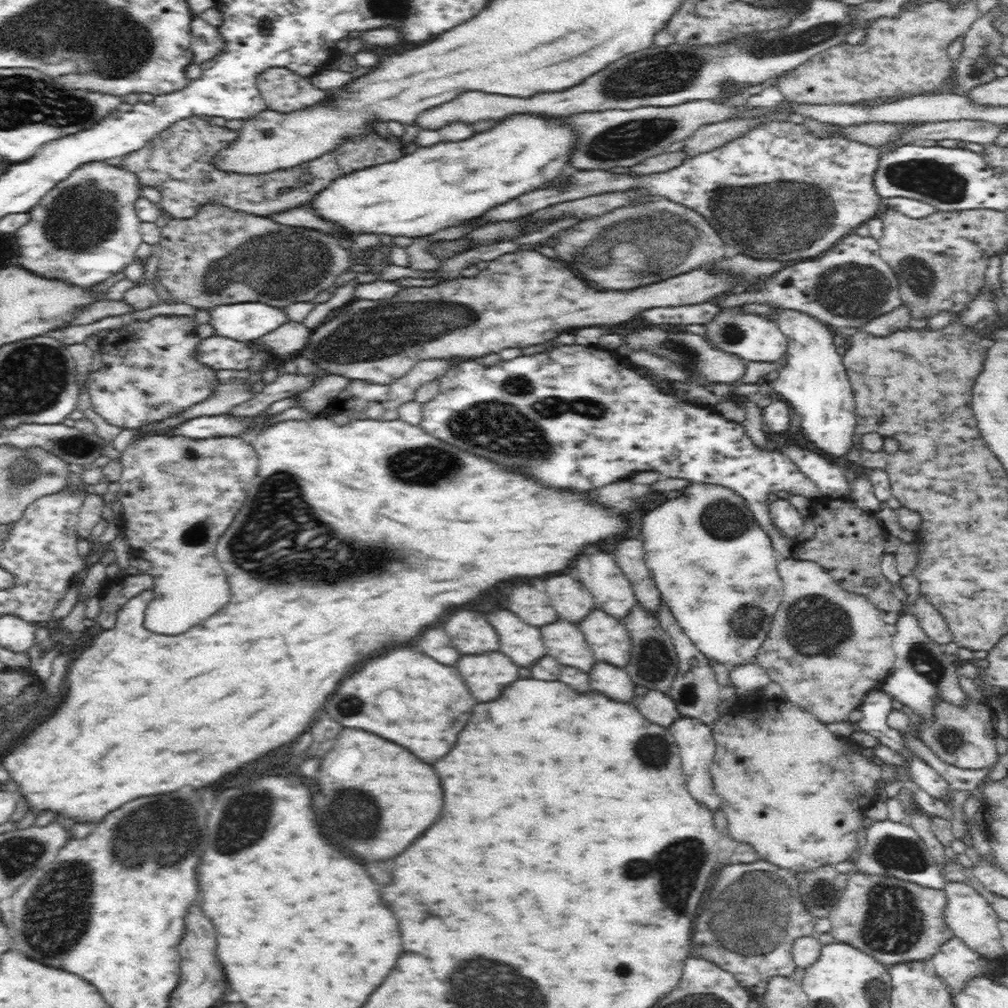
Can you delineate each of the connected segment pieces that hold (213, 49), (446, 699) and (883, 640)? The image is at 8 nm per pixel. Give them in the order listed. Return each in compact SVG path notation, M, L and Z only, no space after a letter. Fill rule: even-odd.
M194 14L190 21L192 62L196 64L213 57L222 46L217 28Z
M410 648L390 650L372 662L366 662L362 670L354 672L340 684L340 690L326 702L326 712L332 720L338 720L346 728L360 728L364 732L388 738L390 742L410 750L424 764L436 764L458 742L458 734L468 724L474 710L474 698L456 668L442 666L424 654L416 654Z
M779 558L777 569L781 579L783 580L783 596L782 602L780 602L779 609L772 617L770 630L768 631L766 640L759 648L756 662L766 670L768 676L771 678L771 682L779 684L784 689L784 694L788 701L795 704L799 709L805 710L812 714L818 721L822 723L839 723L847 721L850 713L856 710L864 698L866 698L866 692L872 690L872 688L881 688L882 684L886 680L890 670L895 661L895 652L893 649L893 630L884 623L882 619L882 611L877 609L876 606L868 601L864 596L860 596L856 593L850 593L841 587L840 580L832 577L828 574L820 564L810 562L808 560L796 560L790 558Z

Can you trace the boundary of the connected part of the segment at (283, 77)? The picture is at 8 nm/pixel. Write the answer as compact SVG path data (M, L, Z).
M270 69L256 82L262 93L265 110L280 114L324 106L335 97L330 89L320 90L309 77L288 69Z

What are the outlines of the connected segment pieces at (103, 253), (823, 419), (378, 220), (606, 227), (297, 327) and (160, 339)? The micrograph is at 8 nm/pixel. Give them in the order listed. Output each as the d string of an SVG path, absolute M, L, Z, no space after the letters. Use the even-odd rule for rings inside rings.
M116 163L81 164L27 212L28 222L15 232L20 246L19 266L48 278L66 279L81 287L122 273L135 262L135 251L143 243L142 219L136 213L142 187L136 171Z
M772 309L769 315L764 317L772 318L778 322L780 329L783 330L785 337L788 339L787 352L789 354L785 367L780 368L779 376L768 382L768 388L765 394L777 392L790 404L791 412L794 416L798 416L797 424L802 424L802 434L806 436L806 442L818 450L824 452L821 454L830 460L842 460L850 454L850 450L854 448L854 431L856 430L856 409L851 382L847 377L843 364L842 349L834 344L834 333L825 323L818 321L816 318L808 316L804 313L796 313L792 310Z
M538 113L511 114L495 122L492 128L475 132L466 140L420 146L414 153L398 160L348 174L324 190L320 198L316 198L316 210L324 218L340 222L352 230L352 234L409 238L431 235L450 226L478 219L496 206L559 181L562 174L569 172L568 168L573 169L572 156L578 150L579 140L579 130L572 126L572 122L568 124L565 117Z
M654 197L648 201L642 200L640 203L630 203L629 205L621 206L620 208L611 210L610 212L601 214L600 216L594 216L580 220L574 226L563 230L556 234L556 240L559 242L559 246L554 249L556 252L550 254L546 250L546 257L550 256L550 259L556 259L562 261L570 270L573 270L575 274L584 279L586 283L596 290L636 290L636 288L642 288L642 286L650 286L650 284L656 284L656 282L670 280L680 274L686 274L700 269L701 267L707 267L706 264L712 264L712 262L722 261L726 258L726 240L722 238L718 231L714 230L713 224L704 217L704 215L685 207L683 204L672 202L666 197Z
M290 321L280 328L276 328L274 332L258 338L258 340L248 340L250 344L268 345L269 350L277 357L299 356L302 350L308 346L310 342L310 334L312 329L304 326L302 322Z
M157 315L149 320L136 320L121 328L110 329L105 337L100 338L103 366L92 372L87 380L87 391L93 410L112 426L137 430L142 426L167 421L168 418L207 401L221 383L218 372L205 366L199 359L199 347L203 339L196 336L196 328L198 322L194 315Z

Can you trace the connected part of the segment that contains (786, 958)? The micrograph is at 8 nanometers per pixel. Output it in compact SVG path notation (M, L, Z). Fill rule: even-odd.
M758 860L752 864L730 864L719 871L718 880L711 886L708 900L699 909L700 922L695 921L692 937L692 956L707 959L722 970L731 972L741 986L754 997L764 994L772 977L790 978L796 968L792 956L792 946L798 938L817 937L817 916L804 905L800 892L800 878L786 869L780 869L770 862Z

